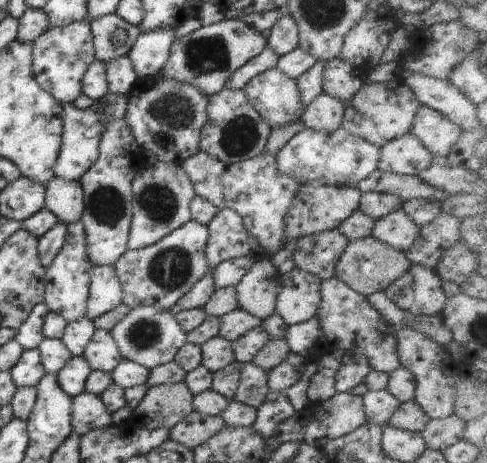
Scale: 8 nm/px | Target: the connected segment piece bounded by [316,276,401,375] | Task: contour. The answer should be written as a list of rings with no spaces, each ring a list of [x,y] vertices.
[[[335,276],[324,279],[321,283],[321,306],[316,318],[331,349],[342,352],[352,348],[364,348],[372,369],[388,375],[401,367],[397,349],[397,327],[390,324],[375,308],[372,308],[367,297],[346,286]]]

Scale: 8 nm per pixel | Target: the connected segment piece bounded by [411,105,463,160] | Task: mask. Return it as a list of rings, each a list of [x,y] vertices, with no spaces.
[[[420,105],[414,117],[412,132],[438,160],[448,156],[452,146],[462,138],[463,130],[443,114],[426,105]]]

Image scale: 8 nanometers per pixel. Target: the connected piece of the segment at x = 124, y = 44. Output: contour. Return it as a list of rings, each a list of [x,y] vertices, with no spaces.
[[[118,14],[90,20],[95,58],[103,63],[126,57],[141,33],[138,26],[128,24]]]

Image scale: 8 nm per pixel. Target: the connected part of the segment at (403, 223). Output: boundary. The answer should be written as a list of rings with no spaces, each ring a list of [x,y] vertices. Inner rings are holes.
[[[397,210],[374,221],[371,237],[405,253],[414,244],[419,232],[418,226],[407,214]]]

